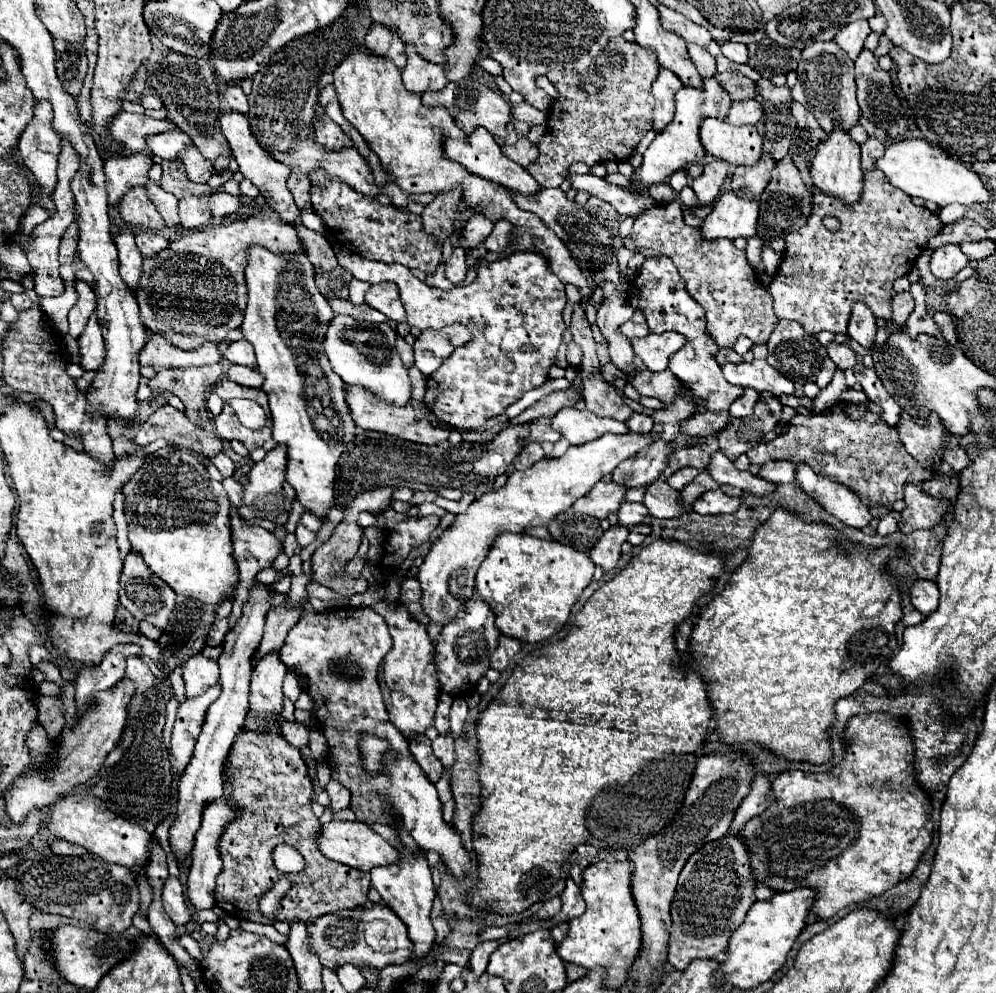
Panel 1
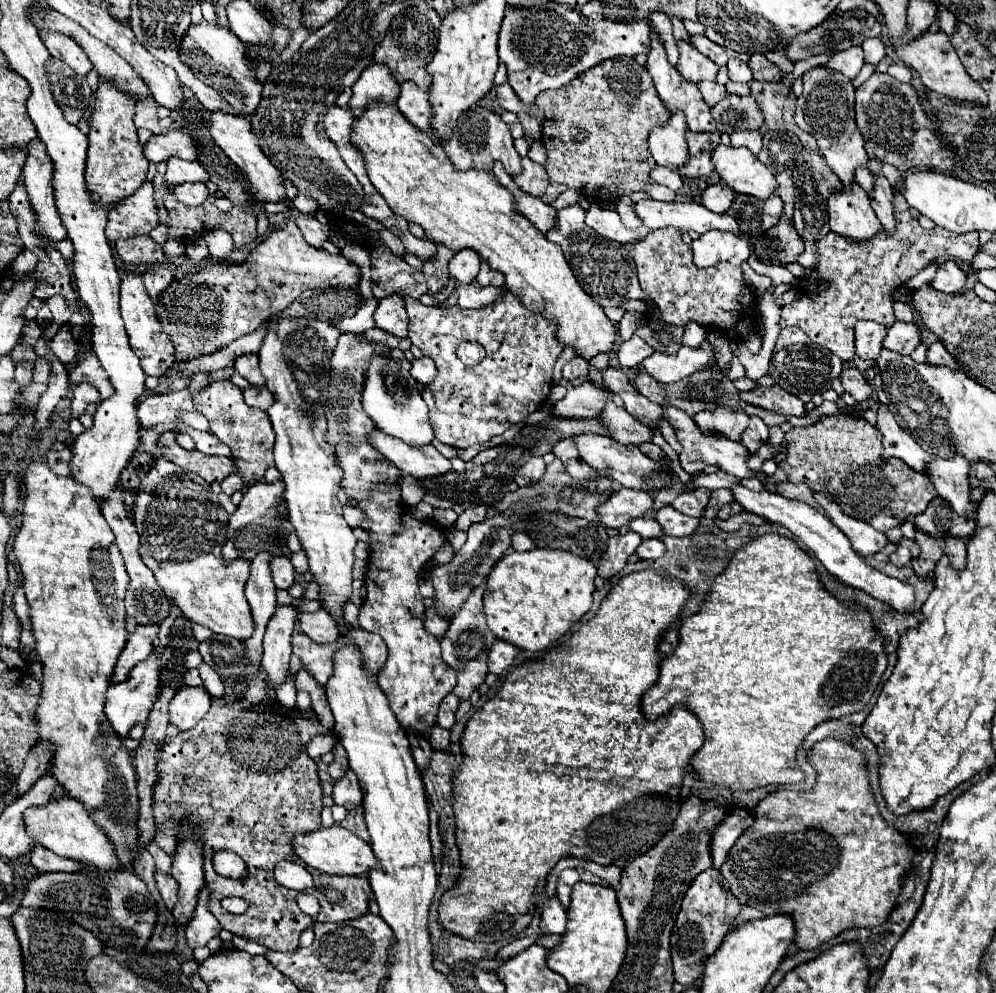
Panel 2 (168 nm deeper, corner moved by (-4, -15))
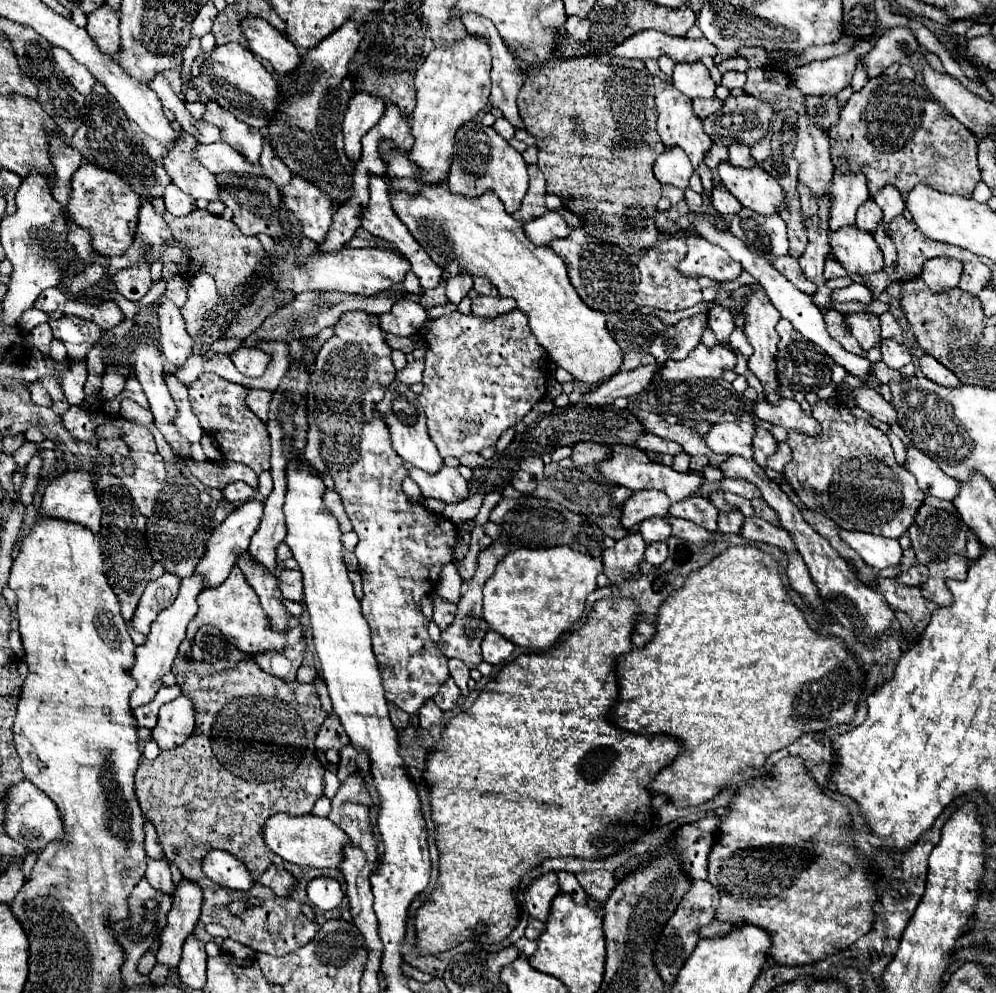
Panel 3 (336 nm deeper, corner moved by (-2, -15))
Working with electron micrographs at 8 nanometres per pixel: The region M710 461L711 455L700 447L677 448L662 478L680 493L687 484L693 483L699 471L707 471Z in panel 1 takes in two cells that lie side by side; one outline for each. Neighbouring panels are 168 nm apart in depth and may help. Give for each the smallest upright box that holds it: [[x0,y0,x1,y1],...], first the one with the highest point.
[[663,447,711,479],[667,467,699,493]]

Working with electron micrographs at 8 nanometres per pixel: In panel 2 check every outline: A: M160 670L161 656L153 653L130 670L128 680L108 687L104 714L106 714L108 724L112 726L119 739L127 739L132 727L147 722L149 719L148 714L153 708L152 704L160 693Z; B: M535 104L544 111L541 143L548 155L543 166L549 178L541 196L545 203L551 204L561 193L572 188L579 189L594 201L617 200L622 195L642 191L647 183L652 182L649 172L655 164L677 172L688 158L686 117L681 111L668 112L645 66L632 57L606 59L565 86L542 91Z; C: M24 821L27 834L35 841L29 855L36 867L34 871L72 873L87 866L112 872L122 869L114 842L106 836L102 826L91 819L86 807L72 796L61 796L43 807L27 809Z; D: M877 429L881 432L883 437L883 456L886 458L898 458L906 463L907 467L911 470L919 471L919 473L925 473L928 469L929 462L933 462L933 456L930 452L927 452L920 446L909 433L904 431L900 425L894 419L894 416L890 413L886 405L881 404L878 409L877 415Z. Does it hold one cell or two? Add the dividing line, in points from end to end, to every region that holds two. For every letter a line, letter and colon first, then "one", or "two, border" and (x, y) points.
A: one
B: two, border (672, 113), (666, 122), (655, 125), (649, 131), (648, 147), (655, 163)
C: two, border (35, 844), (39, 843), (59, 856), (72, 858), (82, 867)
D: one

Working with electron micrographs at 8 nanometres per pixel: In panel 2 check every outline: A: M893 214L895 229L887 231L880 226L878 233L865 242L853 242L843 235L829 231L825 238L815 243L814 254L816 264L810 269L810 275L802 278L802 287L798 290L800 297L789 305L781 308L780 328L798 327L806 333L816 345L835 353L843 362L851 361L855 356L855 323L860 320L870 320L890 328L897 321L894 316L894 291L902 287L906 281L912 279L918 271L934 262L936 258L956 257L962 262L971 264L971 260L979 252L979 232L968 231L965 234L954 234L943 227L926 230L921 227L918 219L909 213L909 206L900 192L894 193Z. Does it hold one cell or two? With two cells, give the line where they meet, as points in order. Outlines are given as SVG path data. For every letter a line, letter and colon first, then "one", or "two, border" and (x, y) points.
A: one

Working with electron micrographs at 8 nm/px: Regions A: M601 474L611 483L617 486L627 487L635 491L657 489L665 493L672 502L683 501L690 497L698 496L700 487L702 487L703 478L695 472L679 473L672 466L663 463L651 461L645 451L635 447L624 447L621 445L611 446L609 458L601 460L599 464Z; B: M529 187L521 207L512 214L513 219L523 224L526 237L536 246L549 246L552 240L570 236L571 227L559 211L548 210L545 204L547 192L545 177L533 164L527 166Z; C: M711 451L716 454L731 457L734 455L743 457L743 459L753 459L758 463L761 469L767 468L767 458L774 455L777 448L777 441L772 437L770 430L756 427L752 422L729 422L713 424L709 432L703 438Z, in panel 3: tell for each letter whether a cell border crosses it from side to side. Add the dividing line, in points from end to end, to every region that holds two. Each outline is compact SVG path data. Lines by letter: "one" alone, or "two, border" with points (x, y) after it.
A: one
B: two, border (548, 210), (546, 214), (526, 221), (523, 224)
C: two, border (757, 427), (751, 444), (753, 458)

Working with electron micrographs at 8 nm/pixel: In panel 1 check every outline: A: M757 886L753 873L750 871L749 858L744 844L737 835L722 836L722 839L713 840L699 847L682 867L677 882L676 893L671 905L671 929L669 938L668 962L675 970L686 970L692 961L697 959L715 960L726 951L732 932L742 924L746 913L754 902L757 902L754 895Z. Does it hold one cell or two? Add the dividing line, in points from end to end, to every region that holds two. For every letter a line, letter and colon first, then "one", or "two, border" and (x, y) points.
A: one

